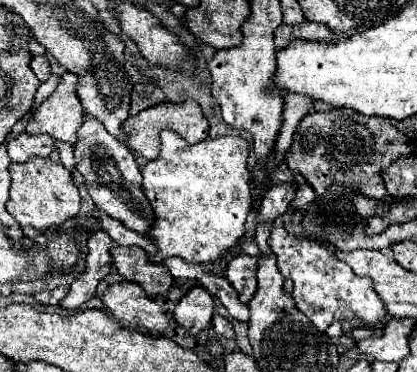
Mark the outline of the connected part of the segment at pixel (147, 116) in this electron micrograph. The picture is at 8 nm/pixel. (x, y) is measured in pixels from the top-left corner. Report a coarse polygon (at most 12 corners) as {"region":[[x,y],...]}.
{"region":[[192,99],[154,105],[122,125],[126,147],[156,159],[158,135],[178,133],[190,145],[208,137]]}

